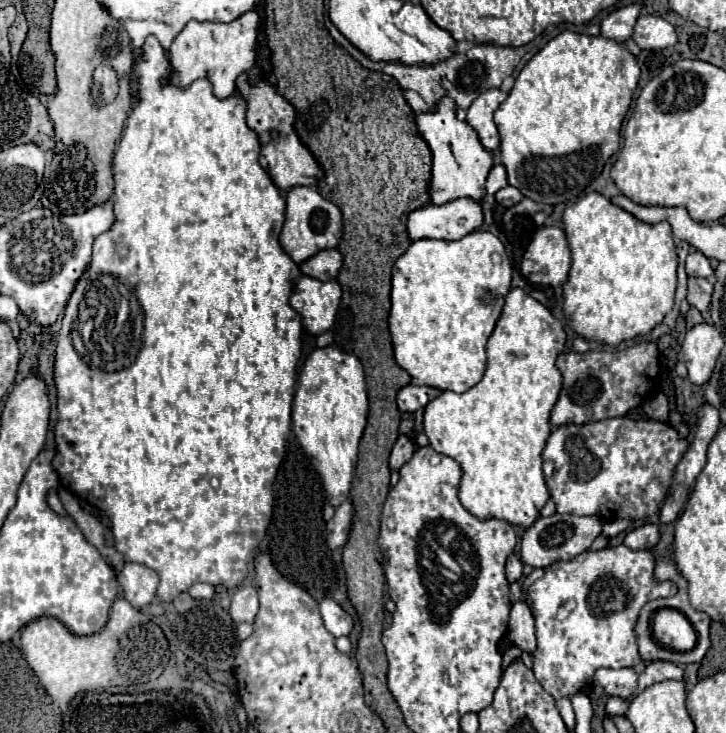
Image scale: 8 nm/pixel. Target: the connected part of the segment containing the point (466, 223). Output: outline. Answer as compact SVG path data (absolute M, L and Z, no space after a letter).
M458 198L448 204L428 204L408 216L410 240L440 238L460 240L462 236L478 230L484 222L484 212L478 200Z

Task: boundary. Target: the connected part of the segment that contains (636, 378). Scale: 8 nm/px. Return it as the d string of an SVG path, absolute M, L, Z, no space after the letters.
M640 342L618 352L562 352L556 360L556 366L562 372L564 382L560 398L550 414L550 424L586 424L624 416L628 414L628 410L640 406L646 394L650 394L652 390L652 380L660 374L660 350L656 342Z

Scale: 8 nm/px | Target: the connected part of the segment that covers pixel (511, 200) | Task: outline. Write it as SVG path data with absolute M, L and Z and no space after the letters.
M506 186L506 188L498 190L496 200L498 200L502 206L506 206L506 208L508 208L508 206L514 206L514 204L520 200L520 194L518 194L518 190L516 190L516 188Z

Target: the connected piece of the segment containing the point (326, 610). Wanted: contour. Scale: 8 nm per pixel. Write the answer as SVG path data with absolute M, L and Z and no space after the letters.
M322 598L318 602L318 610L320 610L320 614L324 618L324 624L326 624L330 634L334 634L336 638L350 634L354 622L352 622L350 614L346 614L332 598Z

